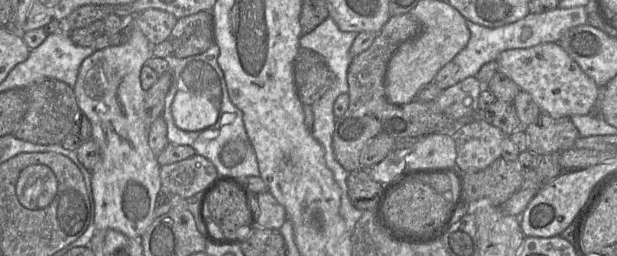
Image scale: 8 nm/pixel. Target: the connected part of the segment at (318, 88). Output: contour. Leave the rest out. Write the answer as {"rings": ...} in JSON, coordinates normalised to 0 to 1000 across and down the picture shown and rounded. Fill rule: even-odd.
{"rings":[[[535,63],[507,121],[489,133],[485,152],[485,191],[476,234],[476,320],[483,379],[491,410],[504,414],[509,477],[504,504],[506,531],[522,566],[528,645],[540,676],[551,734],[549,828],[559,863],[561,891],[571,906],[588,820],[577,813],[564,762],[562,695],[566,672],[554,652],[541,605],[538,535],[545,457],[540,410],[545,383],[564,359],[562,281],[572,223],[567,188],[579,129],[556,125]]]}

